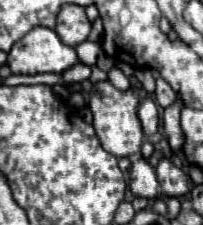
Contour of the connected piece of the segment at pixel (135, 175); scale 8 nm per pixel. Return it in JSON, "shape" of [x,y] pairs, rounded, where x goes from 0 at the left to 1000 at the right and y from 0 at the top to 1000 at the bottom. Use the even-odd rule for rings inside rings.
{"shape":[[[670,707],[650,724],[640,751],[640,849],[670,876],[709,876],[709,884],[759,884],[778,876],[778,796],[768,796],[768,760],[739,742],[739,724],[719,707]]]}

